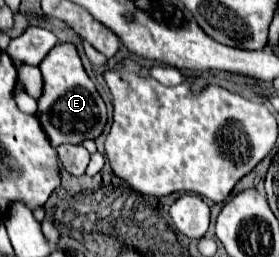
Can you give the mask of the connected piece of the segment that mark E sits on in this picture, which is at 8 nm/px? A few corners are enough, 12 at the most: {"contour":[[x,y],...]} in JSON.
{"contour":[[74,44],[40,64],[38,120],[56,148],[98,138],[106,106]]}

